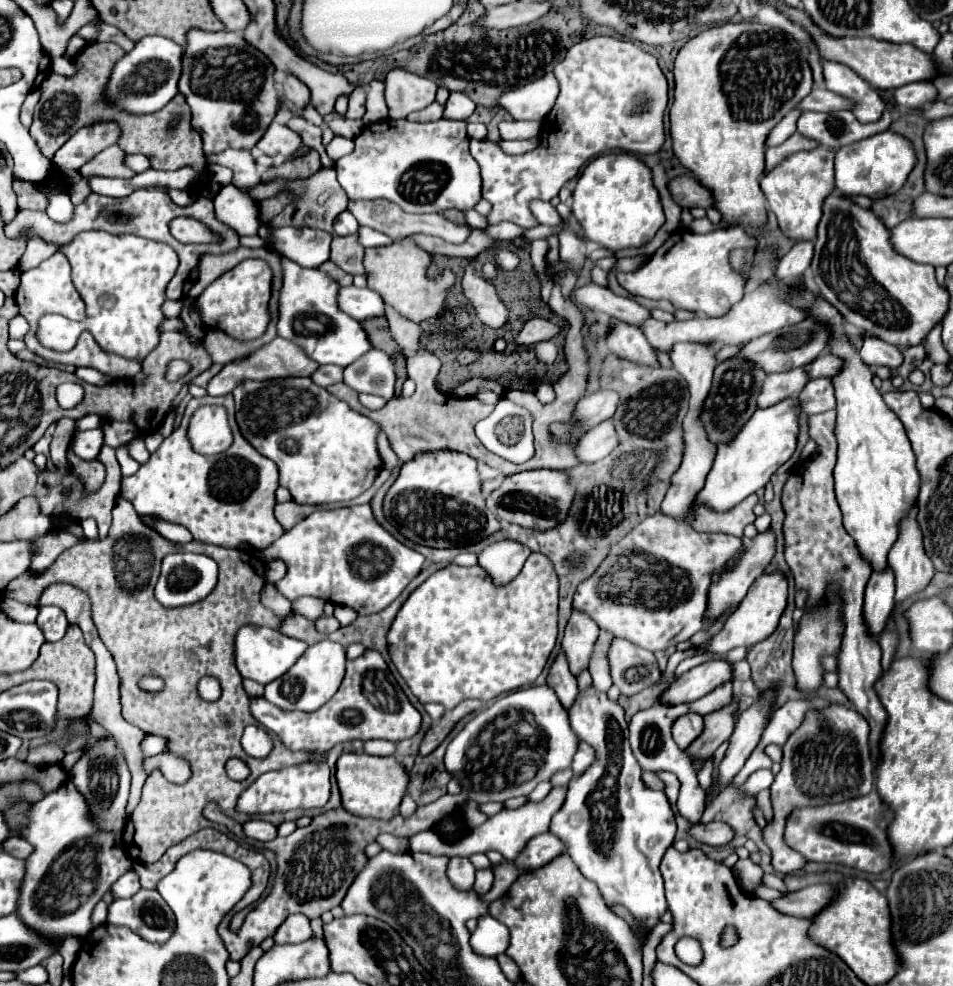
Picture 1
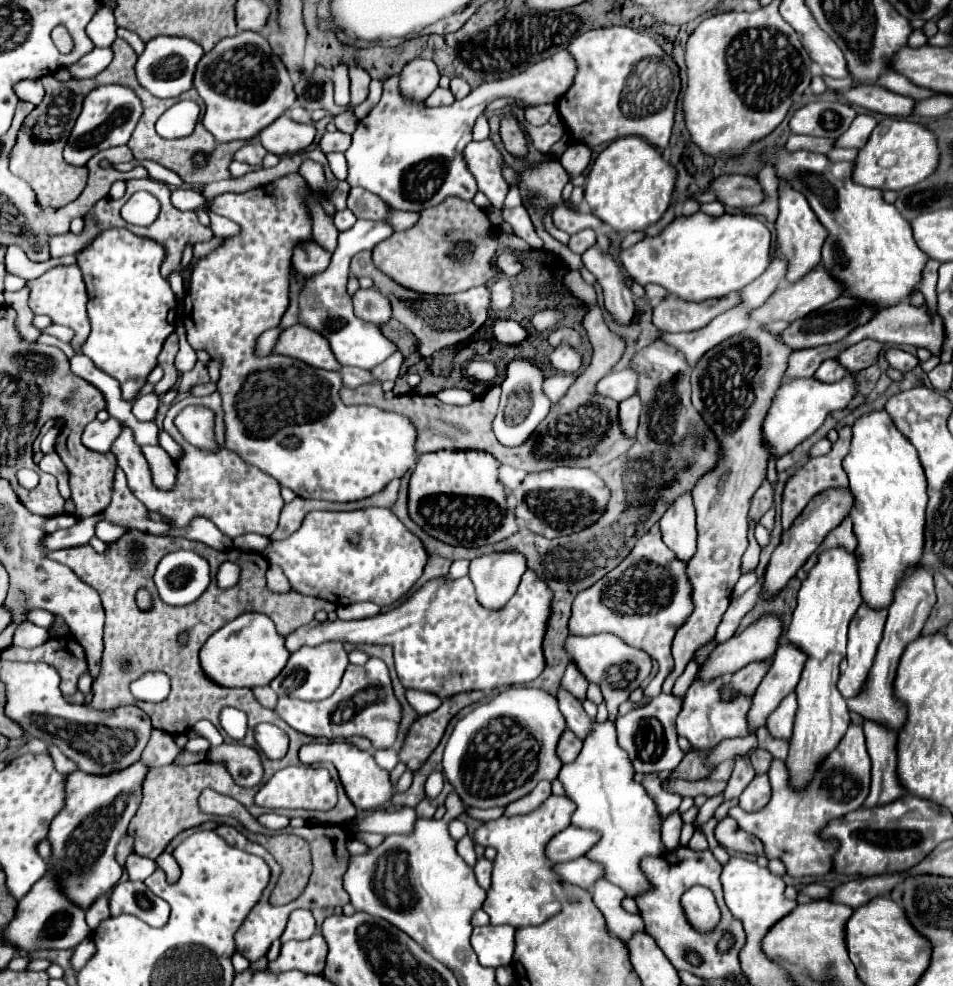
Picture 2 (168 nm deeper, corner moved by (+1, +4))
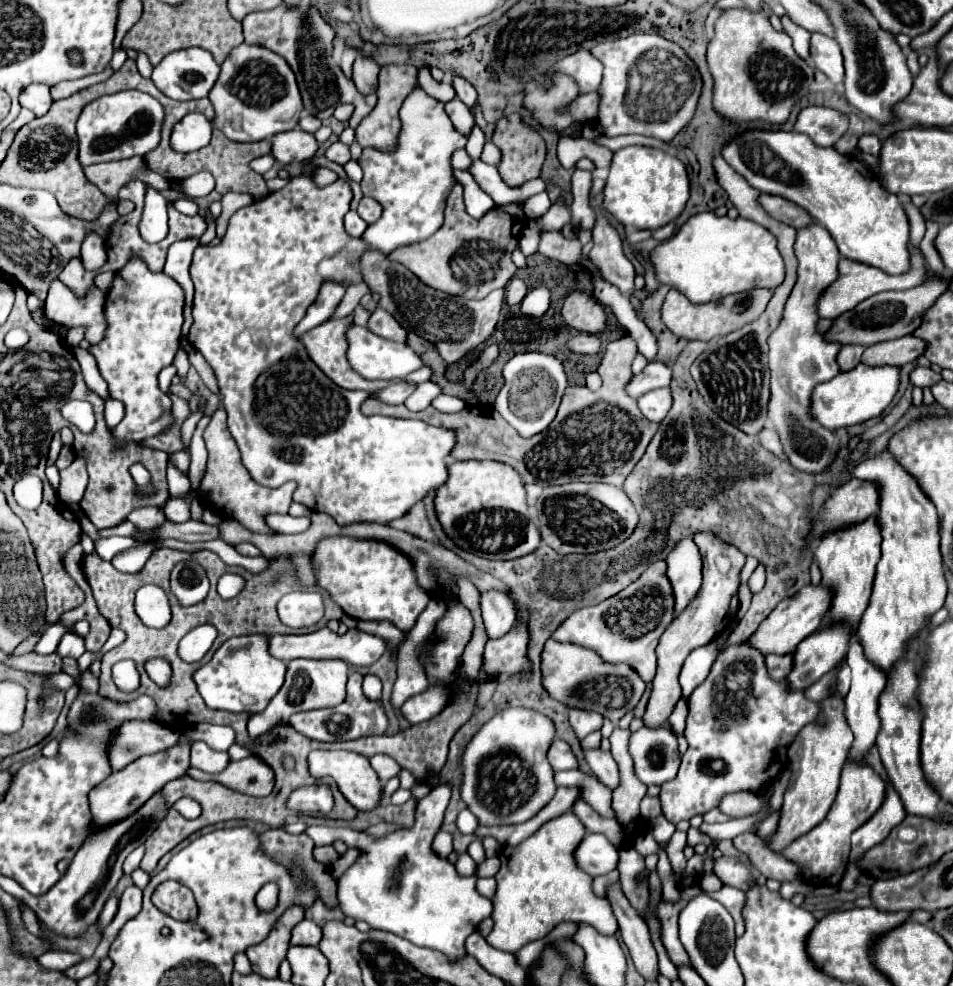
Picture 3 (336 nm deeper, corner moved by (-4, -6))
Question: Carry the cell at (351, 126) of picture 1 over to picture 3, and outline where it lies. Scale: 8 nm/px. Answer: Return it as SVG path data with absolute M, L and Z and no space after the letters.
M304 130L282 132L272 138L272 156L282 164L306 162L316 154L316 150L316 138Z

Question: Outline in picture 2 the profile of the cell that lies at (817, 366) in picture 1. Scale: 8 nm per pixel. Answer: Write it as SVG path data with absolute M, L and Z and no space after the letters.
M861 340L855 346L849 346L847 350L843 350L837 356L837 362L847 370L847 372L857 372L863 370L871 364L875 364L879 352L881 352L883 344L875 342L875 340Z

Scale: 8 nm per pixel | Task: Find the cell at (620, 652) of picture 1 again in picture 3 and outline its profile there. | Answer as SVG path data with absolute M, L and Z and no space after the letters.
M548 640L542 650L542 684L550 698L562 702L566 708L578 708L586 712L598 712L612 724L632 712L644 694L646 684L628 668L628 664L608 664L596 656L596 652L570 644Z

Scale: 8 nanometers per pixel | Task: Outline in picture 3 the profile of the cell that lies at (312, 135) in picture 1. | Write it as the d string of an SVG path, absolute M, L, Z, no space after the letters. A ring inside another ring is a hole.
M302 114L302 118L300 118L298 126L300 126L302 130L306 130L306 132L314 134L314 132L316 132L316 130L322 126L322 122L320 122L316 116L310 116L310 114ZM310 126L312 126L312 128L310 128Z

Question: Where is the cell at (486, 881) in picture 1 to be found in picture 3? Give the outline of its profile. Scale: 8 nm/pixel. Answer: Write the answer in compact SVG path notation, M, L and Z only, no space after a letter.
M480 878L480 880L476 882L476 890L478 890L482 896L492 898L494 892L496 892L496 880L494 880L494 878Z

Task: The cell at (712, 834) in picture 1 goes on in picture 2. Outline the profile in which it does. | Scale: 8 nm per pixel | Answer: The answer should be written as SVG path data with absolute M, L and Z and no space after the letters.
M723 818L717 828L715 828L715 838L717 842L727 848L727 850L735 850L735 852L747 852L747 854L757 854L763 856L763 844L759 842L759 838L747 834L745 830L741 830L737 826L737 822L733 818Z

